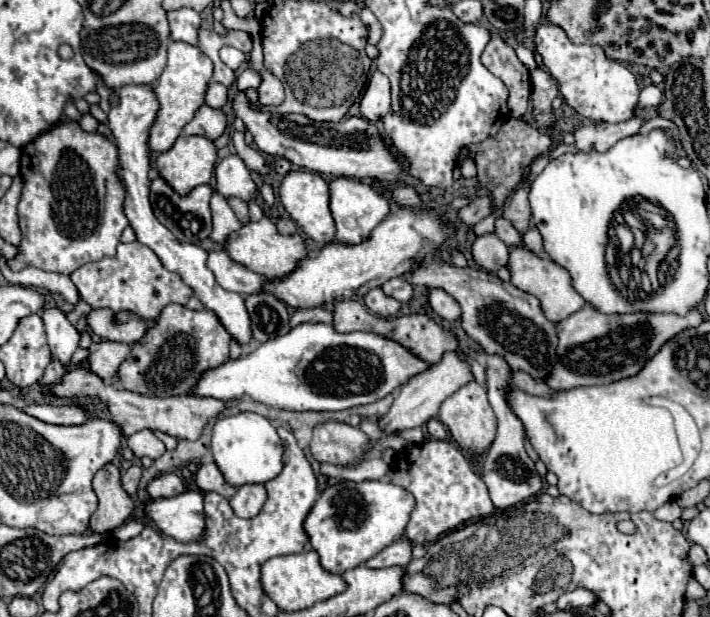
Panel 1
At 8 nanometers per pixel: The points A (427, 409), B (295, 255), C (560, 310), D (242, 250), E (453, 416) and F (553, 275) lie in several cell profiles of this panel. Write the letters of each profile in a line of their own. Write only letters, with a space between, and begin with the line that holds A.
A
B D
C F
E

